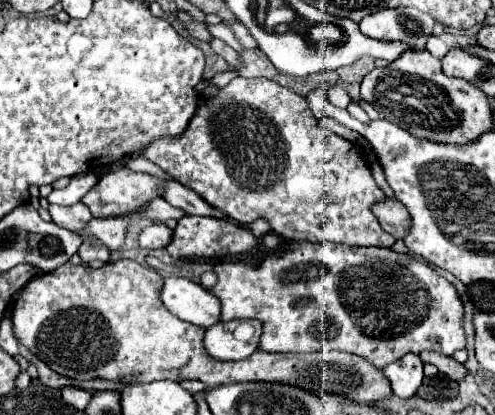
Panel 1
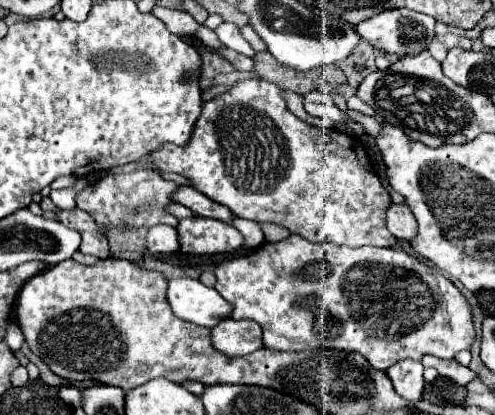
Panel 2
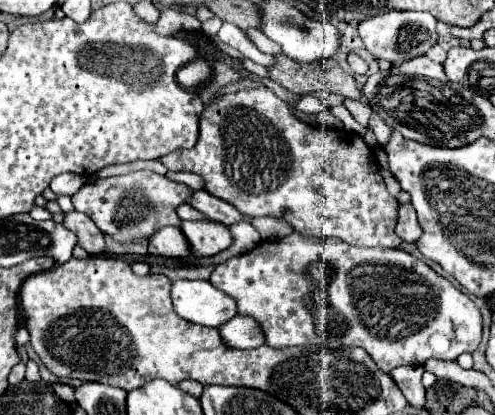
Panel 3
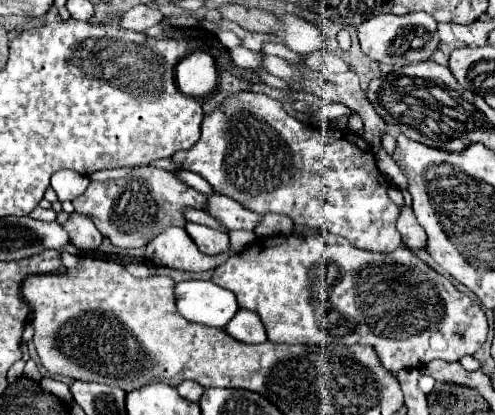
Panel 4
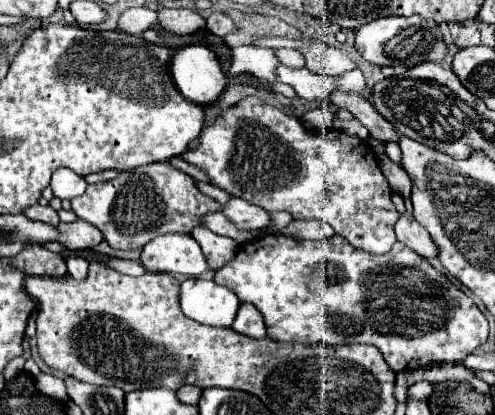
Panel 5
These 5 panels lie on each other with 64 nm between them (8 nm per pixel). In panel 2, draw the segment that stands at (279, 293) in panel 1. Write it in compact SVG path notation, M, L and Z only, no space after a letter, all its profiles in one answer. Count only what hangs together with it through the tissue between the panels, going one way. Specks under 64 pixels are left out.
M290 234L286 240L276 242L276 244L264 244L260 246L256 252L252 254L244 254L244 256L236 256L230 260L220 262L214 268L214 276L216 276L216 284L214 288L234 306L232 310L232 318L252 318L254 322L258 322L262 326L264 332L264 346L272 348L272 350L286 350L286 352L296 352L296 350L312 350L312 348L330 348L330 350L358 350L366 356L366 360L378 368L378 370L388 370L390 366L402 362L402 360L422 360L422 356L430 354L436 358L454 358L458 352L462 350L470 350L474 340L476 340L476 330L474 330L474 316L472 316L472 308L468 304L468 300L462 296L462 292L448 280L444 278L438 270L426 266L424 262L420 262L418 258L402 252L402 250L394 250L394 248L376 248L376 246L364 246L364 248L350 248L350 246L340 246L334 242L310 242L304 240L302 236Z

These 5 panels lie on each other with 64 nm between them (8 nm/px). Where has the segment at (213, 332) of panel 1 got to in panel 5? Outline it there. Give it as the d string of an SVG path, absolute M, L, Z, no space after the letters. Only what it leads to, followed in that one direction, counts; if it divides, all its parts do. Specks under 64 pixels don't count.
M250 302L240 304L238 316L236 316L232 328L244 336L250 336L250 338L266 338L264 318L262 318L260 310L256 306L252 306Z

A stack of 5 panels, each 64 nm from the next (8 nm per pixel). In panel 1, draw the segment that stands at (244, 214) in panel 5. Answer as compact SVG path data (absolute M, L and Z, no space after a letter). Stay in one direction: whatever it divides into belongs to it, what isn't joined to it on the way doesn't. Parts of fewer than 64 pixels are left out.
M164 180L164 194L162 198L176 208L186 210L186 214L196 214L196 216L214 216L214 218L226 218L226 214L214 206L210 206L204 198L200 198L194 190L182 186L176 180Z

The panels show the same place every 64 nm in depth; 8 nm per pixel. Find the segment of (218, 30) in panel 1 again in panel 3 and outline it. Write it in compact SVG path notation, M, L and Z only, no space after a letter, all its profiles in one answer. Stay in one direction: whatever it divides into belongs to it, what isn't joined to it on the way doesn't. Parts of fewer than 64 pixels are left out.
M222 24L220 28L220 36L222 36L222 42L240 50L244 56L248 56L250 60L254 60L256 64L262 64L262 66L270 66L274 62L274 56L268 56L268 54L262 54L244 34L238 26L232 26L232 24Z

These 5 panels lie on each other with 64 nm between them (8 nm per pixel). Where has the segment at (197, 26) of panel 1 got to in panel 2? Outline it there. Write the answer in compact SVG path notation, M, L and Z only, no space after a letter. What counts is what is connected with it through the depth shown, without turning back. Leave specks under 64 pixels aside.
M202 26L196 34L194 34L198 40L202 40L206 46L210 46L210 48L220 48L222 46L222 42L218 40L218 36L214 34L214 30L210 30L210 28L206 28L206 26Z

